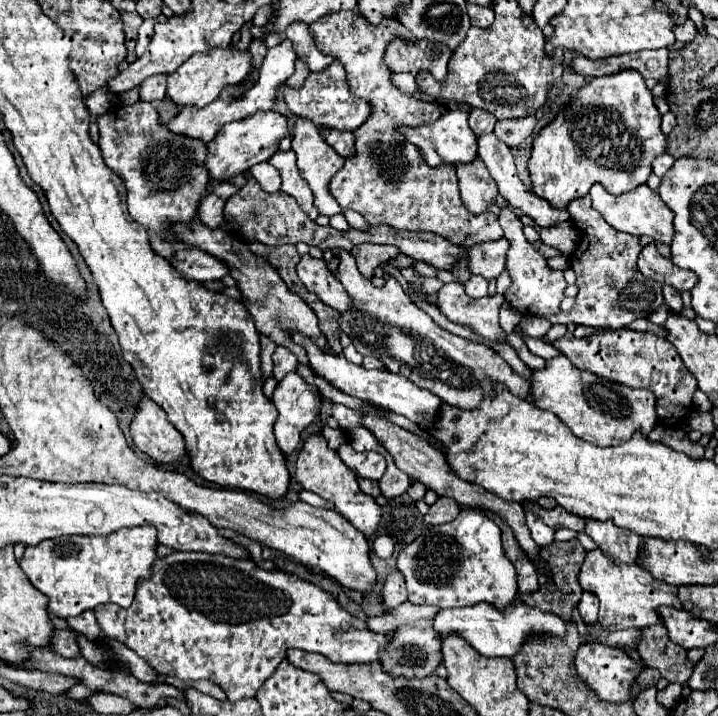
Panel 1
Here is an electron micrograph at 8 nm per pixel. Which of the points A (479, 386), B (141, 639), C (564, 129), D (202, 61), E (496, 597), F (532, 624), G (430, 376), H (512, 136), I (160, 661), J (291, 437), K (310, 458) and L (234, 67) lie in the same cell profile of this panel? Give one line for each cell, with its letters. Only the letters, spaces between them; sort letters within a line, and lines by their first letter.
A G
B I
C
D L
E
F
H
J
K

